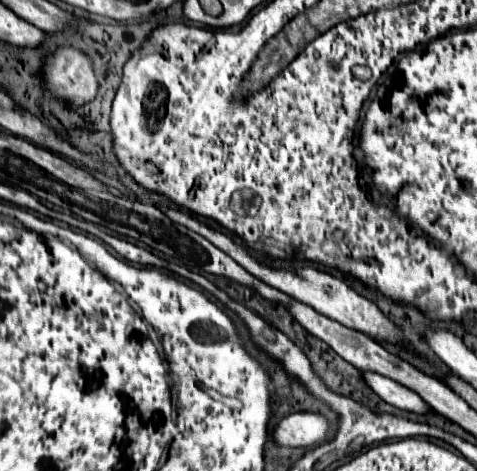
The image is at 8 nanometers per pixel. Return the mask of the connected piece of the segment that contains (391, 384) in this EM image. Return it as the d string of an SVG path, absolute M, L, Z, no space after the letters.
M362 371L364 381L370 385L370 389L374 393L378 393L386 403L402 409L402 411L412 411L412 413L426 413L428 407L422 401L422 397L418 393L414 393L412 389L384 377L372 371Z

